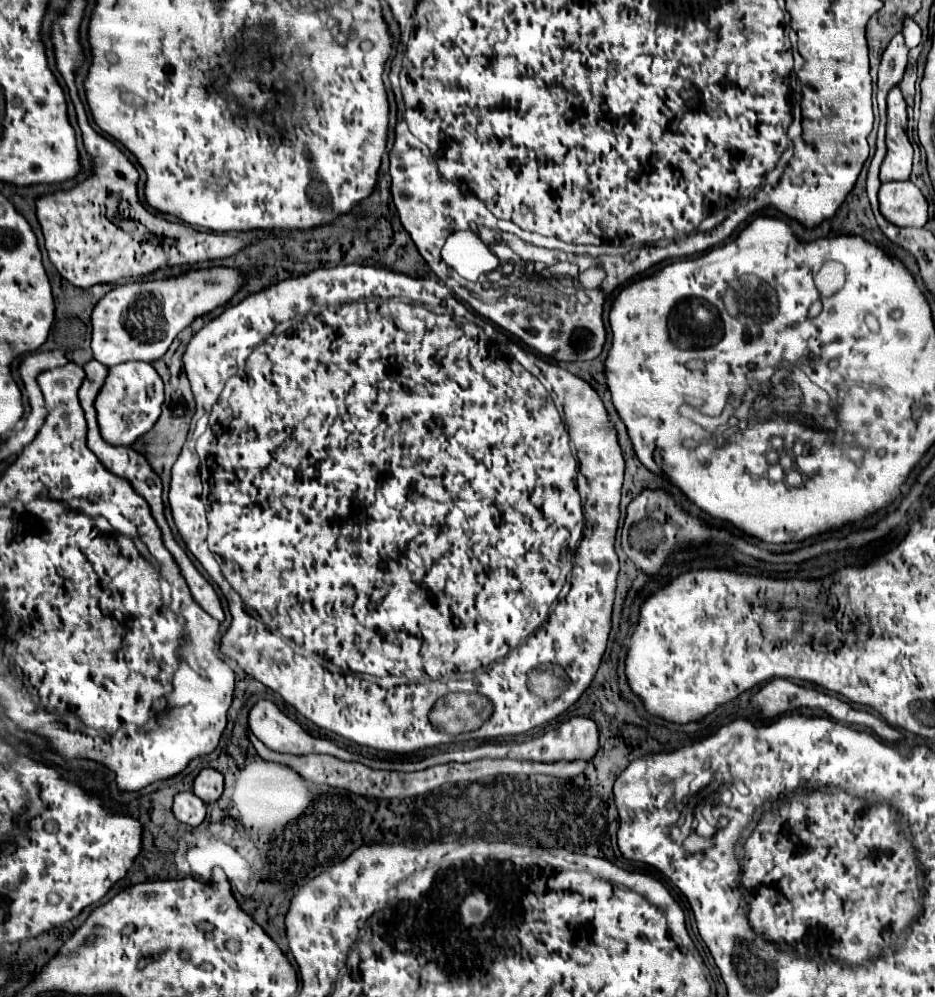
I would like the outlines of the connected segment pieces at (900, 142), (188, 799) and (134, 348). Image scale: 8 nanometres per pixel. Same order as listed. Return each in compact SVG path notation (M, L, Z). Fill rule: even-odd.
M899 88L887 96L887 154L881 164L881 182L909 180L913 146L907 138L907 104Z
M179 792L173 802L173 814L187 826L199 826L205 818L205 804L193 792Z
M211 266L187 270L173 278L119 284L107 292L91 314L91 352L105 366L115 366L127 360L155 362L161 358L175 336L195 318L225 306L239 288L249 280L249 272L227 266Z

